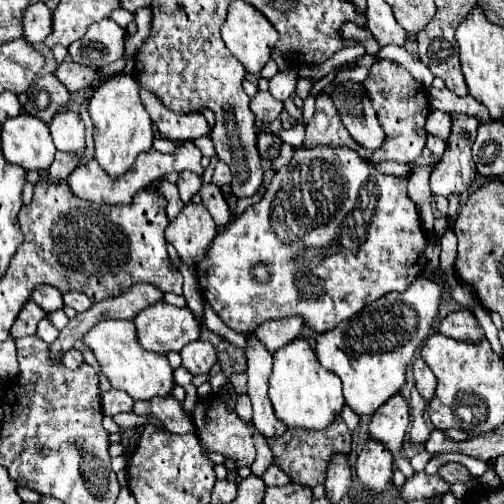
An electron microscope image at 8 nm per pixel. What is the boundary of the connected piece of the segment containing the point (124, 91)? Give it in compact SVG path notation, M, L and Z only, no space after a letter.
M116 72L106 82L102 82L102 86L98 86L90 98L90 116L94 122L94 158L112 178L130 170L136 156L152 148L154 126L146 106L140 100L138 84L132 74Z

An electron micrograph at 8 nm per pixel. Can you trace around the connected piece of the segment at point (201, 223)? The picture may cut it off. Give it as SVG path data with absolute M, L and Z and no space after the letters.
M188 202L166 226L166 240L178 250L182 262L196 266L208 244L216 238L216 224L202 204Z

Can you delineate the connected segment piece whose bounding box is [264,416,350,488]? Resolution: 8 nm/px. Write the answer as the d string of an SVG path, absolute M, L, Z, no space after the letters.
M334 418L332 426L326 426L326 430L294 430L286 428L286 434L282 438L264 438L268 448L272 450L274 464L284 470L294 482L304 486L316 486L324 484L326 478L326 464L334 452L350 452L350 430L342 422L342 418Z

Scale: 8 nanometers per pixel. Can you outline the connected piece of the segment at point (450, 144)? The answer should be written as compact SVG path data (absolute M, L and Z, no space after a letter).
M452 114L452 134L446 140L446 152L430 174L430 188L434 196L462 196L474 176L476 166L472 160L474 134L478 120L466 114Z

